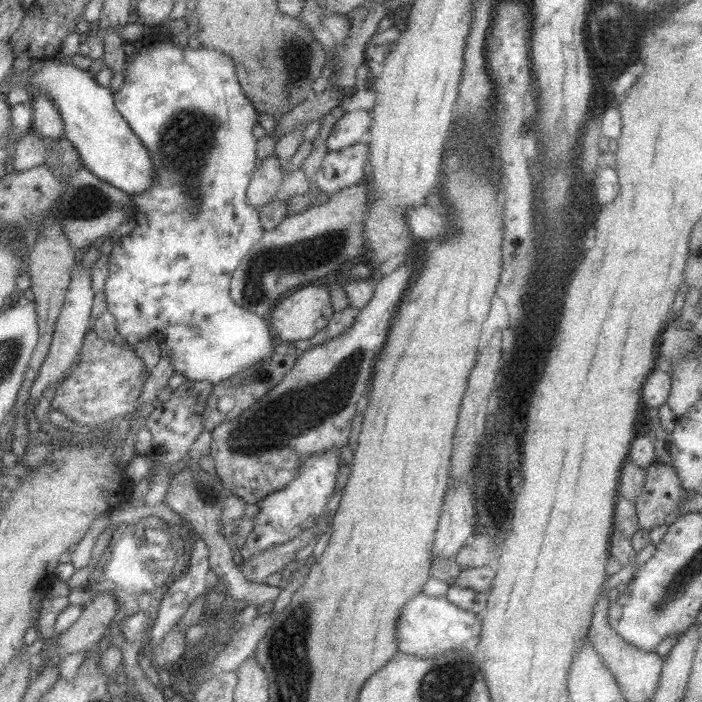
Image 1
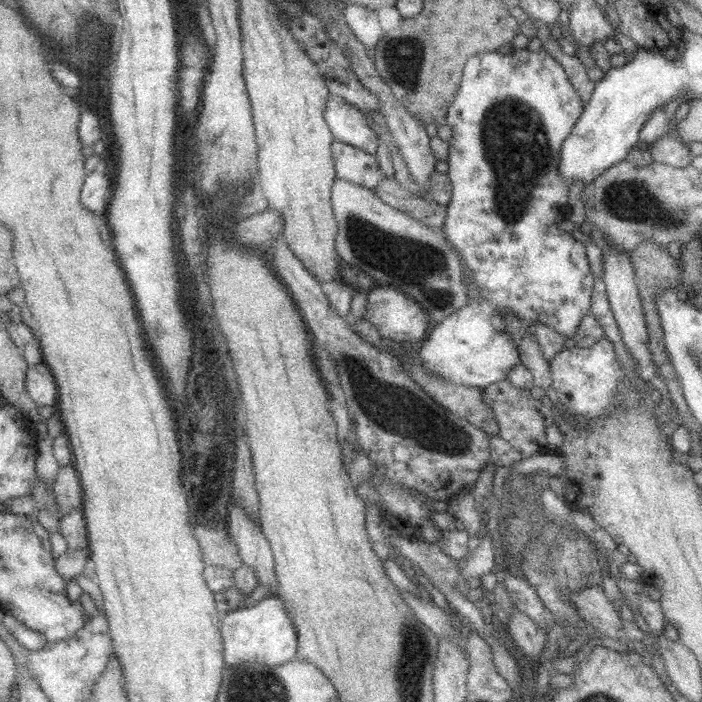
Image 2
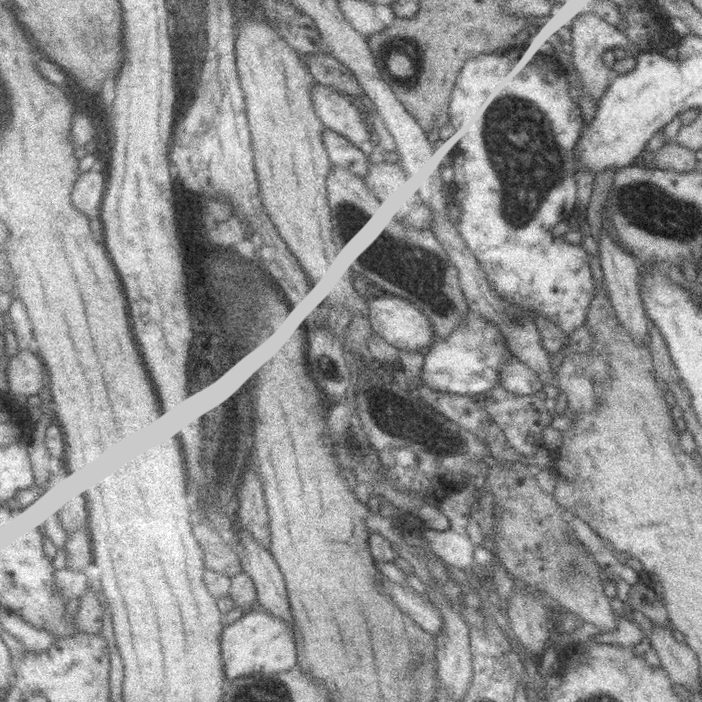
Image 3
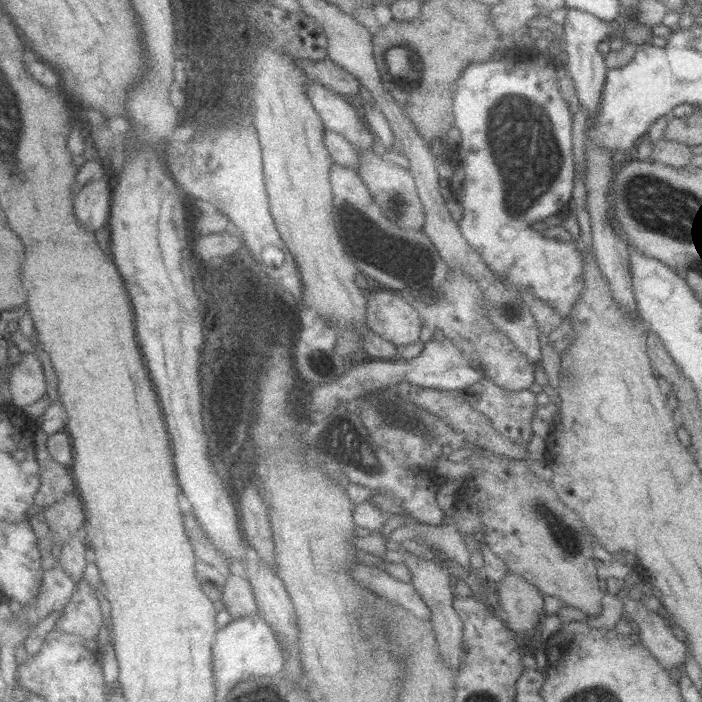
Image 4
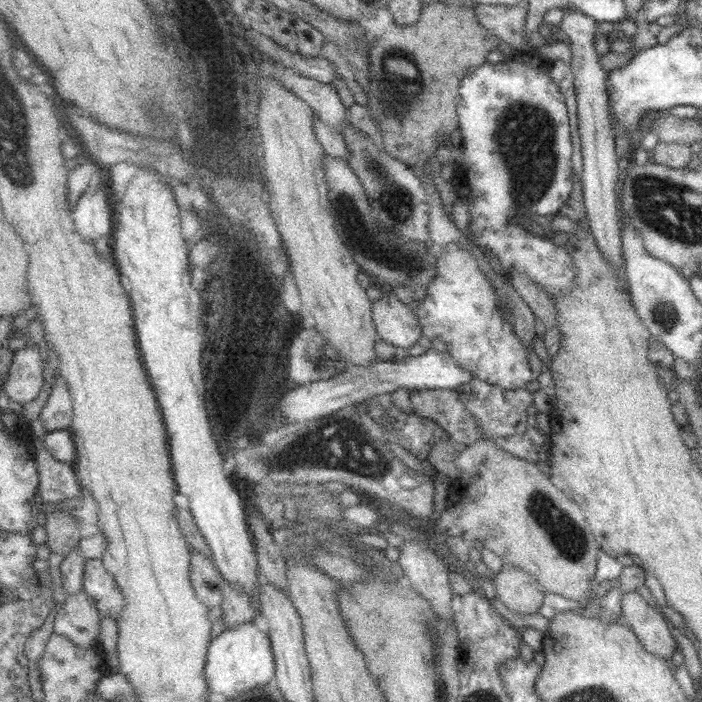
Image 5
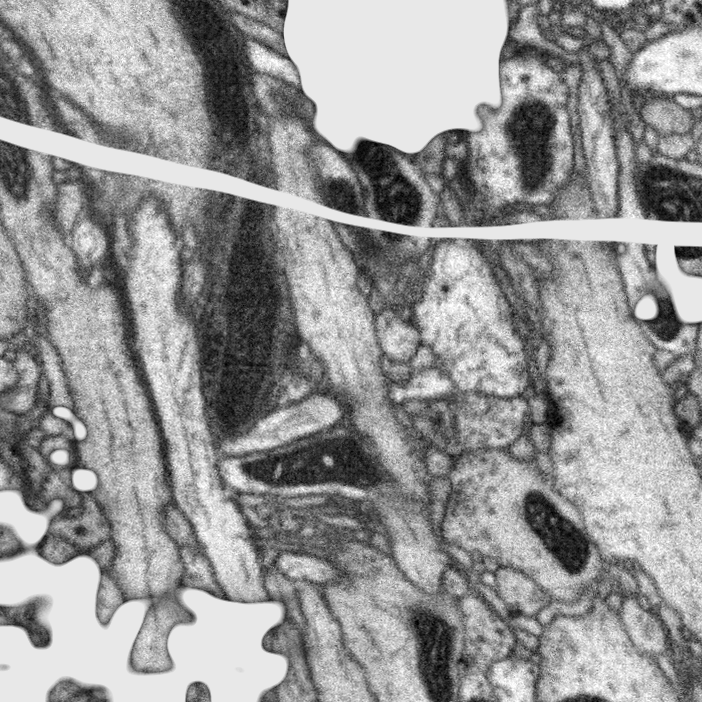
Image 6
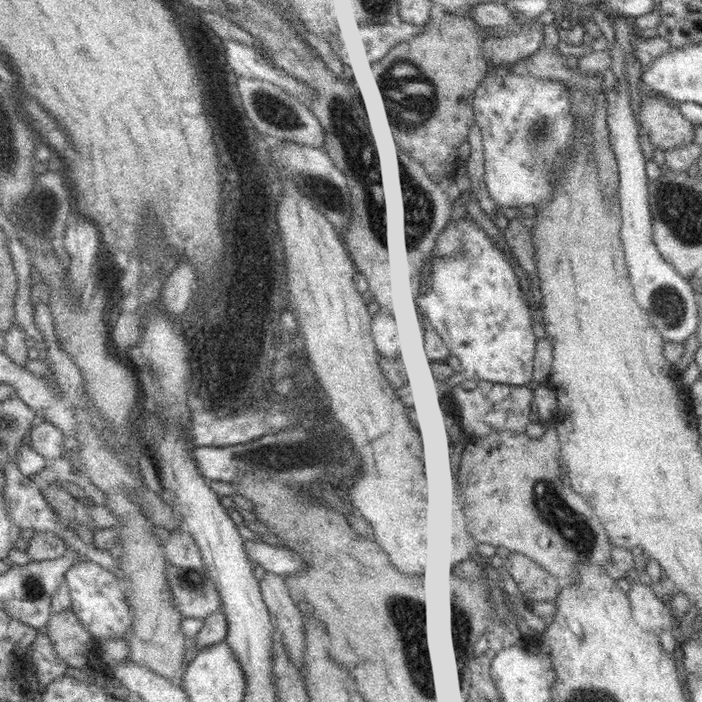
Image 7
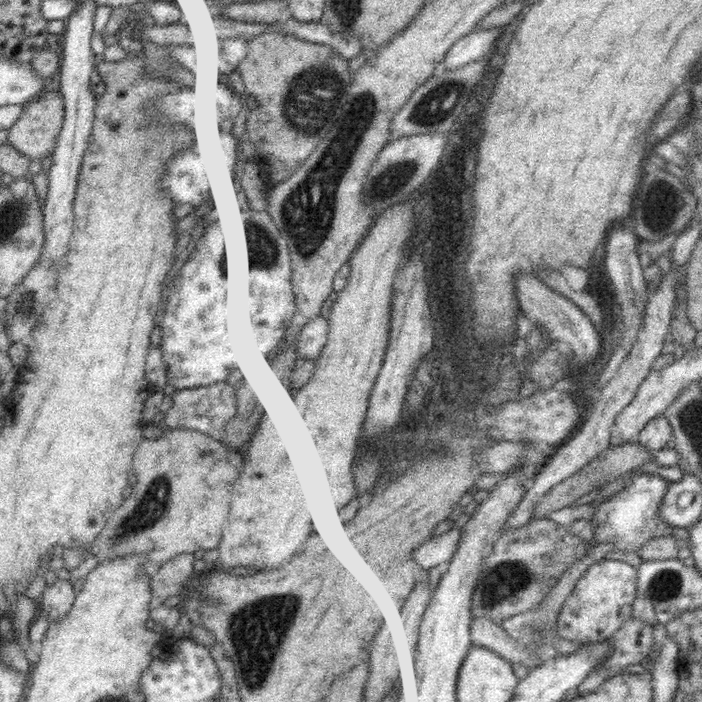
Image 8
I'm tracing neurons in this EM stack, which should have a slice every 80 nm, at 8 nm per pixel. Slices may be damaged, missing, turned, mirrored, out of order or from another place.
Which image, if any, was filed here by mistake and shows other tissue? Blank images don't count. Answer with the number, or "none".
none

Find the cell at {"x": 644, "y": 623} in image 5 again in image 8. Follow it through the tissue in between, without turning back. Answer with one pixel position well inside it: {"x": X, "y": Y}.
{"x": 58, "y": 598}

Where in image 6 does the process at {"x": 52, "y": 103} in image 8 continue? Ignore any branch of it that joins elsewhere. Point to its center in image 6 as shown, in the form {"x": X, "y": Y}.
{"x": 660, "y": 114}

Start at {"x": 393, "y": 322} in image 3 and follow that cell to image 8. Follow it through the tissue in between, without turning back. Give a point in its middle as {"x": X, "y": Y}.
{"x": 311, "y": 342}

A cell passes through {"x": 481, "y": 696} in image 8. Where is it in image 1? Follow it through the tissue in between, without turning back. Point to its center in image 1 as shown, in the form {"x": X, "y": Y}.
{"x": 429, "y": 627}

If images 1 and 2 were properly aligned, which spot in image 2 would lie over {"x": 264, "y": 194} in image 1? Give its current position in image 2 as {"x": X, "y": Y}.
{"x": 437, "y": 194}

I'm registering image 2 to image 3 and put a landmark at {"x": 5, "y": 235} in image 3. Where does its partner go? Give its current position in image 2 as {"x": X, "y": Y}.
{"x": 12, "y": 243}

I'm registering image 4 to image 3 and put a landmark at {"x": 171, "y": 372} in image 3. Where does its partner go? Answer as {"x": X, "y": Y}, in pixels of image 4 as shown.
{"x": 178, "y": 379}

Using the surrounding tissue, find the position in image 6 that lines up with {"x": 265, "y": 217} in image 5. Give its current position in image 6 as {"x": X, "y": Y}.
{"x": 264, "y": 224}

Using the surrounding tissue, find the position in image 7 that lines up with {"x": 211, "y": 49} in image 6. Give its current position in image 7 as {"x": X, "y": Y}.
{"x": 202, "y": 58}

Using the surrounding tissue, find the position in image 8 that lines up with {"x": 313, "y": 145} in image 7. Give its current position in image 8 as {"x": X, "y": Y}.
{"x": 390, "y": 141}

